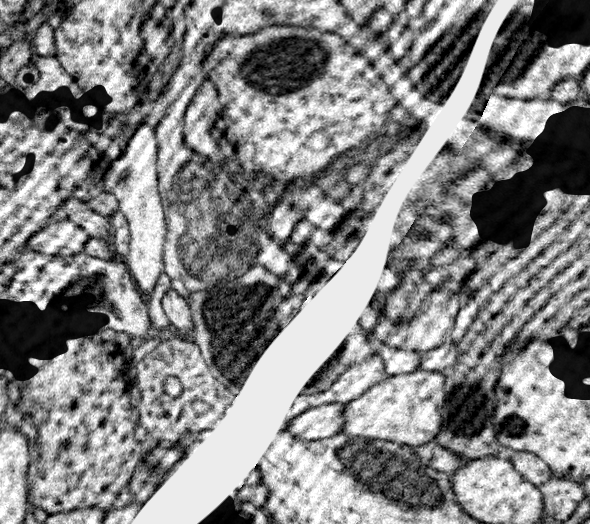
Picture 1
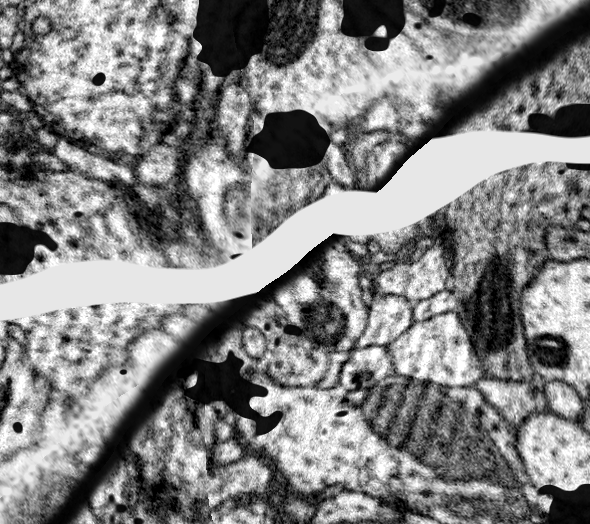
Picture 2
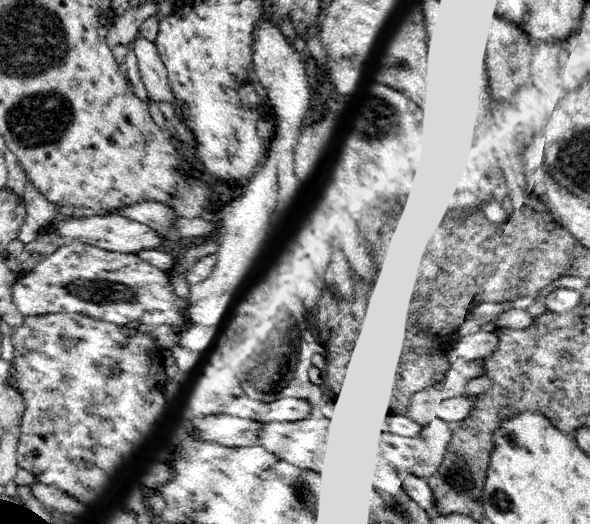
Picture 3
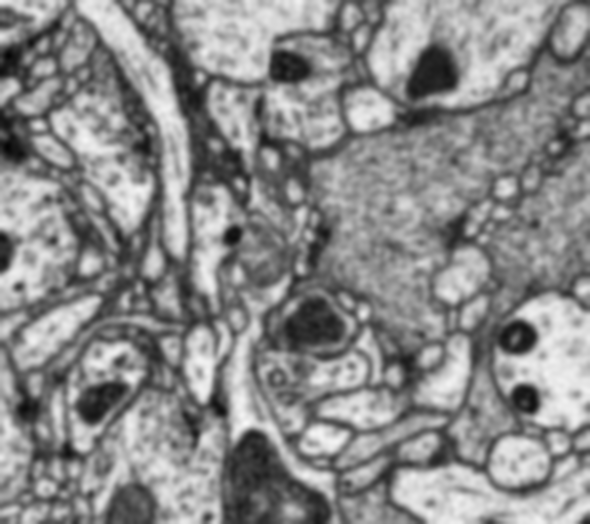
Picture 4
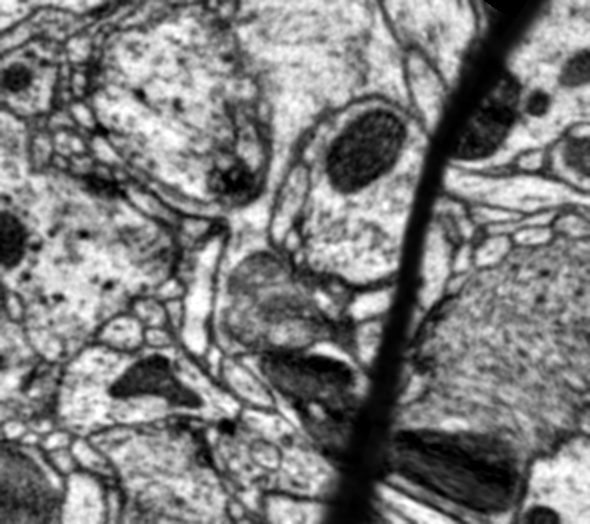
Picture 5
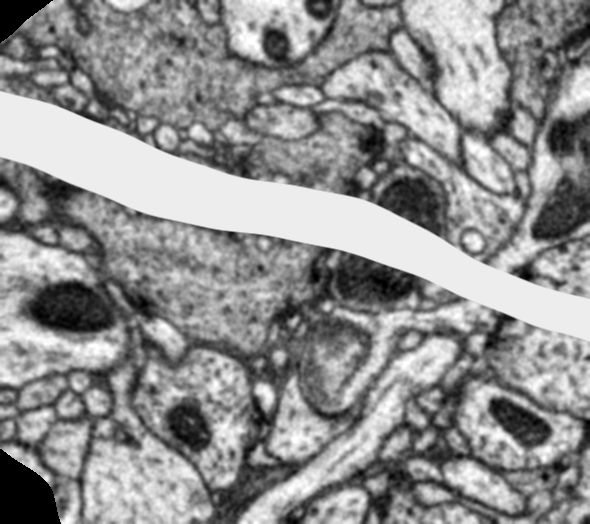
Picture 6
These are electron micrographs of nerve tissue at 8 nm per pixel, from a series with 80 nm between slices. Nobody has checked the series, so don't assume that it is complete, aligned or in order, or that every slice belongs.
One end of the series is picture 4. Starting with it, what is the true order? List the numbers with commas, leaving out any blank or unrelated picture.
4, 6, 3, 1, 5, 2

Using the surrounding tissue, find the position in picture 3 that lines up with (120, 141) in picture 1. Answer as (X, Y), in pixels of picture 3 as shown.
(244, 178)

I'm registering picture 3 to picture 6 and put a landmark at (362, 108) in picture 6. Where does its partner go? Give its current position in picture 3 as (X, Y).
(399, 437)

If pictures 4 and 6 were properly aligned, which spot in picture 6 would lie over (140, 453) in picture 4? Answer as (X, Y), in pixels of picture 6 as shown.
(551, 362)

